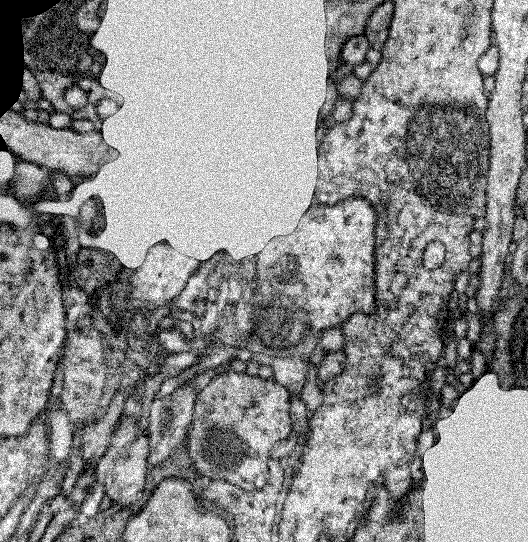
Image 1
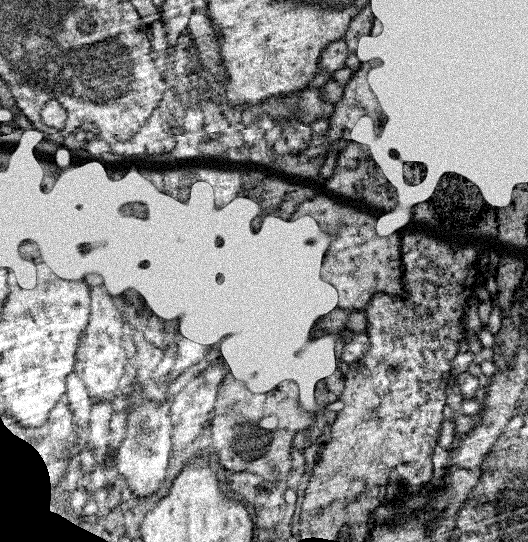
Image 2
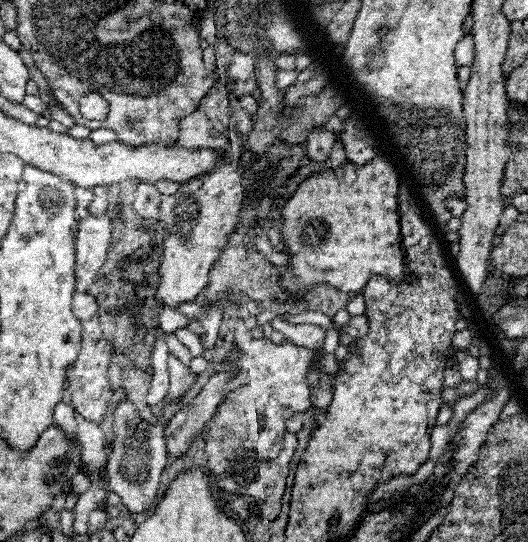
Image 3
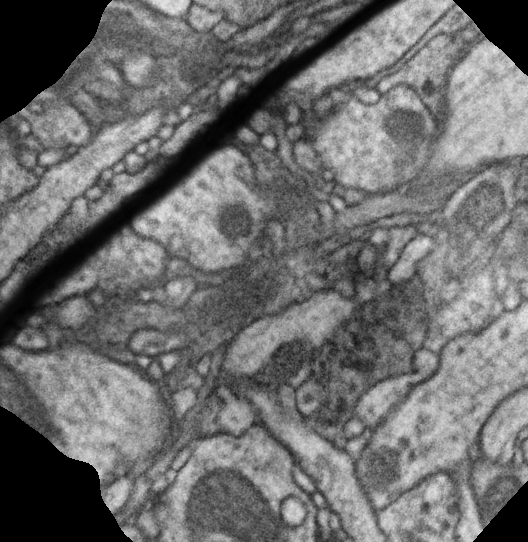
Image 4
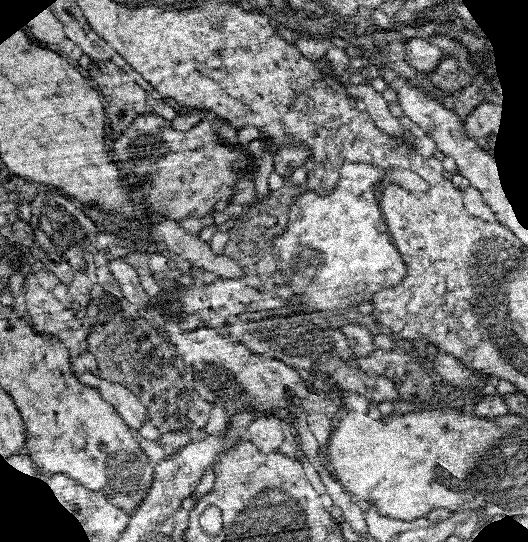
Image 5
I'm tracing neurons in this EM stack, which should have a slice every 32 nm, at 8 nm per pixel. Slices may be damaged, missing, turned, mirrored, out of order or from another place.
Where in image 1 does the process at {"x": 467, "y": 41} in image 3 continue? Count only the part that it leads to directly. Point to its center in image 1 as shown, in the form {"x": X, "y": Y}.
{"x": 489, "y": 64}

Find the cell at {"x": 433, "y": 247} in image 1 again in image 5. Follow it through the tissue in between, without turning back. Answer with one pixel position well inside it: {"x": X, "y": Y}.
{"x": 338, "y": 248}

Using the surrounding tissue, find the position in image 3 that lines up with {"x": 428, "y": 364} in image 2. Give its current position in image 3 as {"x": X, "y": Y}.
{"x": 425, "y": 345}

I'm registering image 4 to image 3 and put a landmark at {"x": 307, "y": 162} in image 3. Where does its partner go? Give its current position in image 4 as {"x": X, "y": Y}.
{"x": 202, "y": 283}

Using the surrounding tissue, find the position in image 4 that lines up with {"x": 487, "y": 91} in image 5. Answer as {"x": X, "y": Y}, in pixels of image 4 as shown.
{"x": 69, "y": 97}

